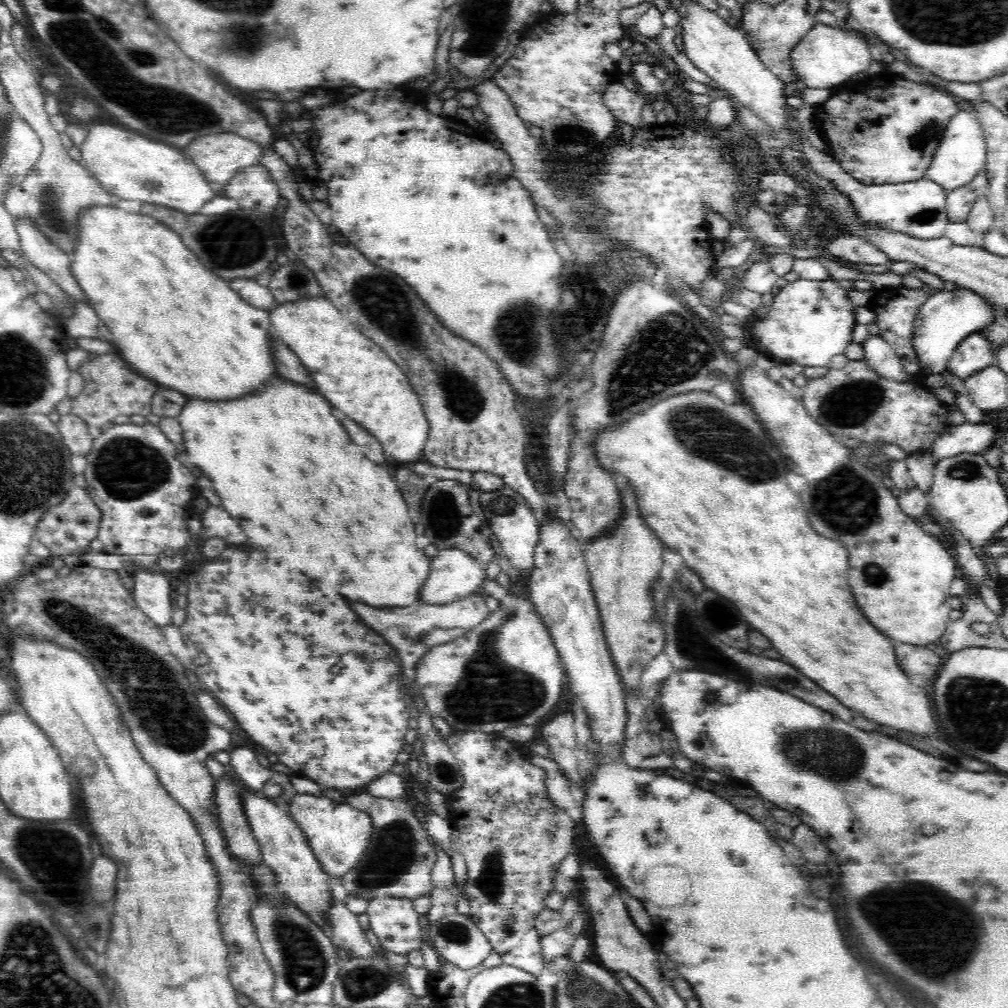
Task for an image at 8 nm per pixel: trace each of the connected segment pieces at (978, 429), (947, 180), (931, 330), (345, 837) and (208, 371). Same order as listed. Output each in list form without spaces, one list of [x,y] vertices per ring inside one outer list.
[[[983,421],[975,425],[969,422],[960,426],[950,424],[936,437],[929,451],[936,462],[965,451],[980,453],[992,447],[994,440],[1000,435],[990,423]]]
[[[961,110],[950,122],[928,167],[926,178],[942,185],[947,191],[962,188],[984,170],[987,164],[987,150],[983,130],[974,112]]]
[[[960,287],[950,292],[938,291],[920,306],[915,318],[913,341],[916,354],[920,356],[920,369],[925,374],[940,375],[951,361],[956,346],[968,335],[976,333],[991,324],[996,317],[996,308],[985,296],[980,296],[971,288]]]
[[[296,794],[288,803],[287,811],[303,830],[308,845],[315,852],[323,870],[334,876],[350,872],[368,849],[371,842],[372,819],[367,811],[360,810],[348,802],[337,803],[321,795]]]
[[[123,209],[92,210],[92,214],[88,214],[88,218],[84,218],[84,246],[80,246],[80,250],[75,250],[71,256],[71,273],[80,285],[80,289],[88,295],[89,305],[94,308],[102,324],[110,330],[112,340],[109,342],[112,344],[113,350],[136,373],[154,380],[154,383],[158,382],[158,384],[174,388],[182,394],[204,398],[204,400],[238,398],[242,392],[248,394],[248,392],[256,390],[258,386],[268,382],[272,378],[272,374],[277,374],[274,372],[276,361],[272,359],[271,353],[271,342],[274,340],[272,337],[274,334],[269,312],[266,309],[252,306],[248,300],[240,298],[238,293],[230,287],[229,281],[220,278],[219,275],[214,274],[216,278],[204,278],[204,276],[212,276],[213,272],[206,270],[180,238],[176,234],[172,234],[172,230],[162,226],[160,222],[156,222],[150,217],[141,216],[139,212],[130,213]]]

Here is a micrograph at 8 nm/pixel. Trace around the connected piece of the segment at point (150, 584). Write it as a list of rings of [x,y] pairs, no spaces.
[[[132,568],[131,588],[139,609],[158,626],[170,625],[175,606],[172,579],[164,573]]]

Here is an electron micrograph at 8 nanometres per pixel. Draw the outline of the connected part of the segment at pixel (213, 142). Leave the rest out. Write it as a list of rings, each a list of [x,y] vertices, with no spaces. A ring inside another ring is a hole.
[[[234,131],[201,135],[194,142],[190,142],[188,148],[184,148],[188,158],[195,162],[208,182],[213,182],[217,188],[224,188],[228,184],[228,180],[242,168],[252,166],[253,163],[263,163],[263,150],[262,143],[255,142],[254,139],[247,138],[244,135],[235,134]]]

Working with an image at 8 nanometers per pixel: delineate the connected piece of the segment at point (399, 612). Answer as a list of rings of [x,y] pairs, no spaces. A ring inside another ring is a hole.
[[[471,593],[450,604],[414,604],[408,608],[376,608],[352,602],[356,606],[356,614],[363,619],[372,630],[378,631],[403,659],[404,668],[415,667],[418,660],[433,646],[446,644],[455,638],[464,636],[472,627],[478,626],[488,618],[491,610],[486,606],[486,597]]]

